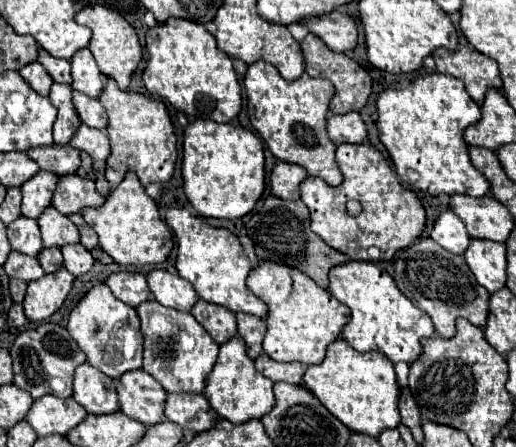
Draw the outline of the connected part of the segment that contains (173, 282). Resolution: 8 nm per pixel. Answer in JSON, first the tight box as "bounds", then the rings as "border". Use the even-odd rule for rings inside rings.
{"bounds":[147,270,199,312],"border":[[[165,270],[149,272],[147,282],[149,282],[153,298],[167,308],[175,308],[175,310],[181,310],[181,312],[191,312],[191,308],[199,300],[195,288],[187,280],[183,280],[181,276],[169,274]]]}

